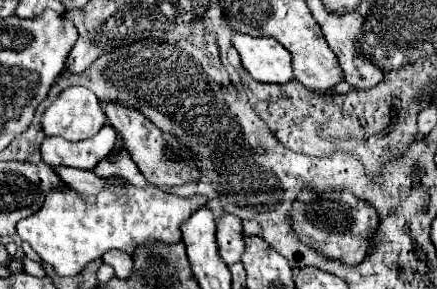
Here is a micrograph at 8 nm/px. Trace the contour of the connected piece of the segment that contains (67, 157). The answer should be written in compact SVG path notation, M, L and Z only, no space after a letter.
M105 124L93 138L81 142L69 142L59 136L47 136L41 146L41 158L49 166L71 166L81 170L93 170L103 158L113 152L117 132Z

